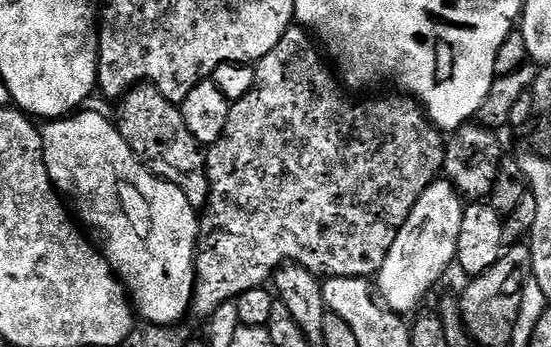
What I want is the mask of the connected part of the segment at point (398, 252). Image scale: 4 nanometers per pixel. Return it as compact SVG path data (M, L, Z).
M436 179L417 199L375 276L378 298L392 313L407 315L454 264L464 208L464 198L446 179Z

